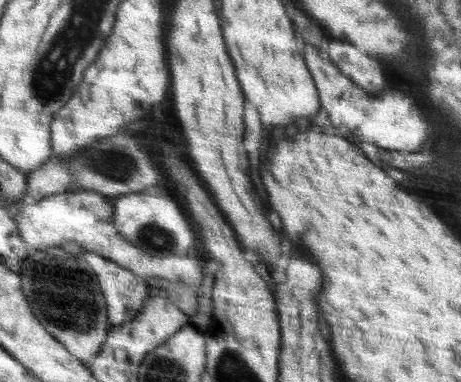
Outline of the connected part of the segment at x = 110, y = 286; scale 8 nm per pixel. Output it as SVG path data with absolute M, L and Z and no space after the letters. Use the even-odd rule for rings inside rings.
M84 250L79 256L90 264L93 274L99 280L107 304L110 327L131 321L148 300L148 282L97 252Z

